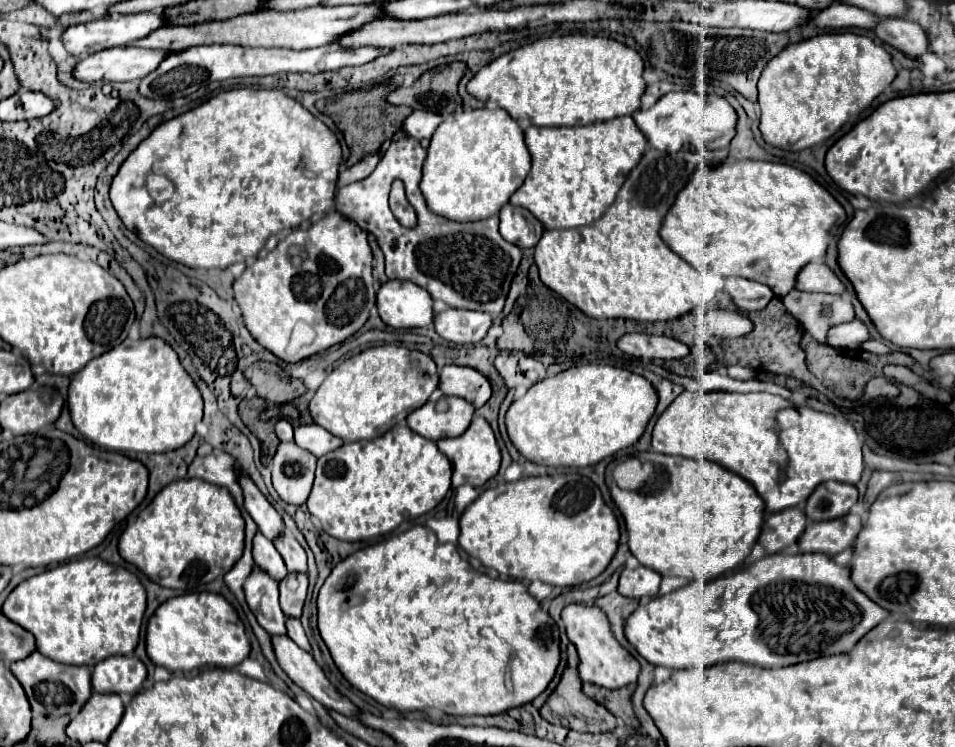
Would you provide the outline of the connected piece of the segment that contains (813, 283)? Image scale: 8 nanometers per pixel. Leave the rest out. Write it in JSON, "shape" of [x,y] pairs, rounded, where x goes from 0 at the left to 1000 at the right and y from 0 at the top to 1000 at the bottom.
{"shape":[[[849,349],[837,363],[832,387],[860,390],[860,392],[883,392],[881,376],[872,368],[872,363],[864,352],[858,352],[858,349]]]}

